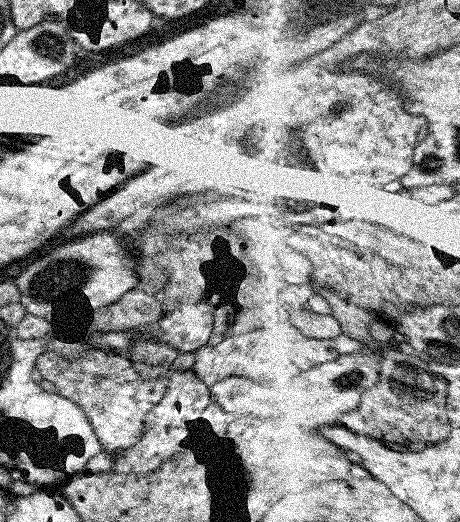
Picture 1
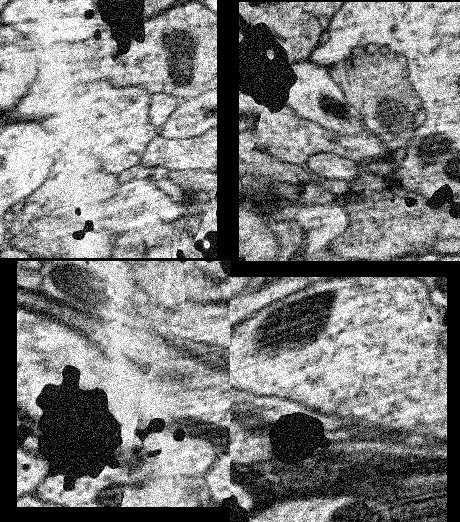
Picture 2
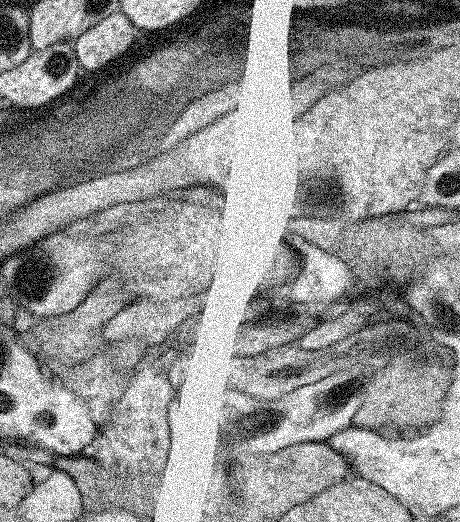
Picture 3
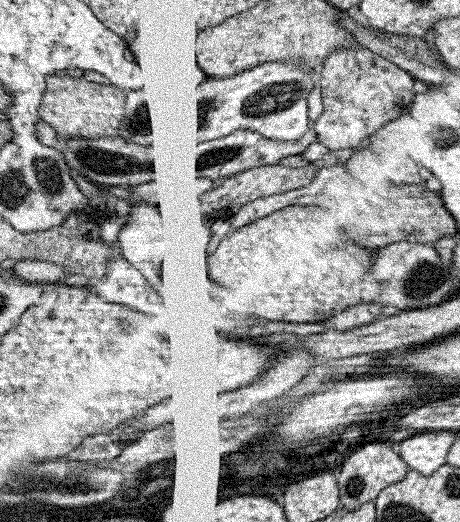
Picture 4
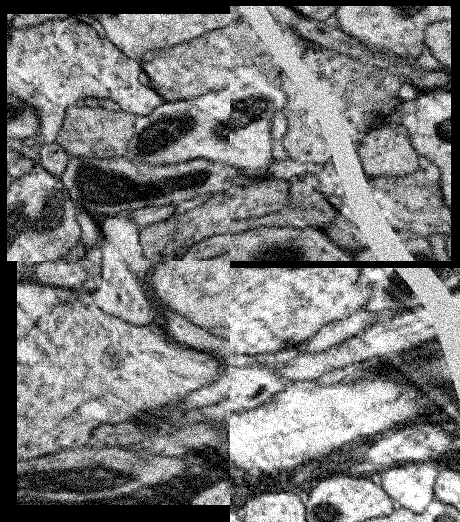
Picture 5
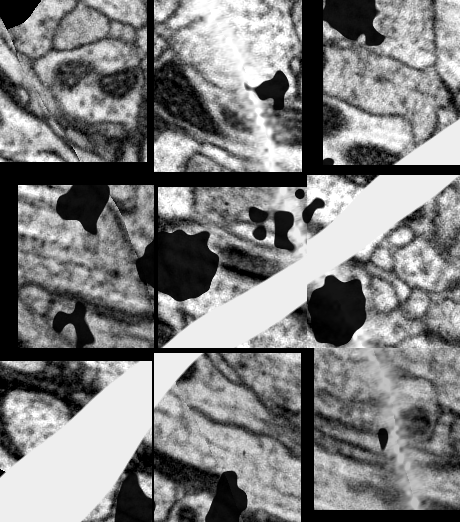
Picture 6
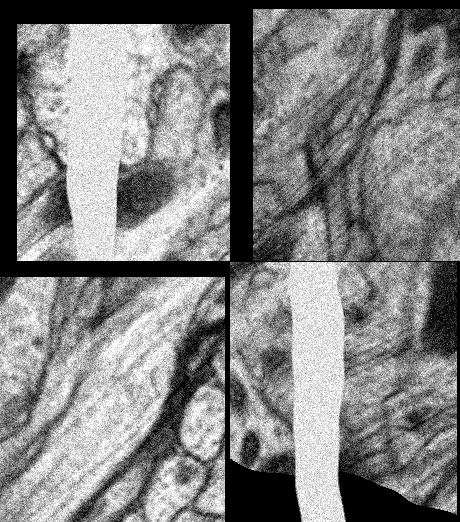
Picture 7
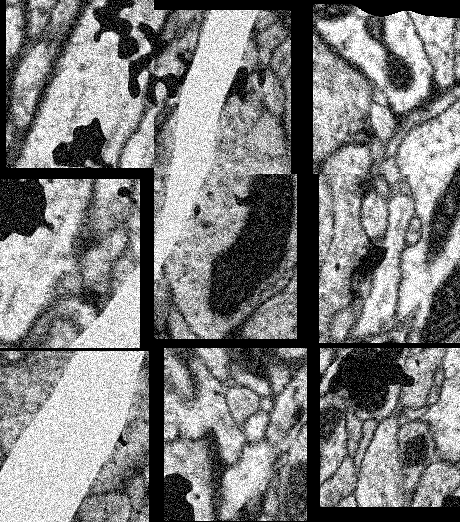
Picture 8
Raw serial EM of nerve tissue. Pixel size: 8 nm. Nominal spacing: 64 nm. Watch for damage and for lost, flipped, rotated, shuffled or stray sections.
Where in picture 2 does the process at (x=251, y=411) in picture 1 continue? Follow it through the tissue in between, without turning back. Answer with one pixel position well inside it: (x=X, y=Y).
(x=307, y=89)

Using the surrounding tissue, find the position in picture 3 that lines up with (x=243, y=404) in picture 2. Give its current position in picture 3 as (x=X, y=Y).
(x=208, y=104)

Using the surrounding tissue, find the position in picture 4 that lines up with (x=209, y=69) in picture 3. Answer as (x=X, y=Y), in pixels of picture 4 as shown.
(x=167, y=446)

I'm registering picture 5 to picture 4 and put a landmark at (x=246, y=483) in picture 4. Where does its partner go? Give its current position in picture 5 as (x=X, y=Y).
(x=227, y=469)

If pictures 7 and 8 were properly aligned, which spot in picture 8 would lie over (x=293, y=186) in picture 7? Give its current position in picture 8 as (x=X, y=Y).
(x=272, y=353)

